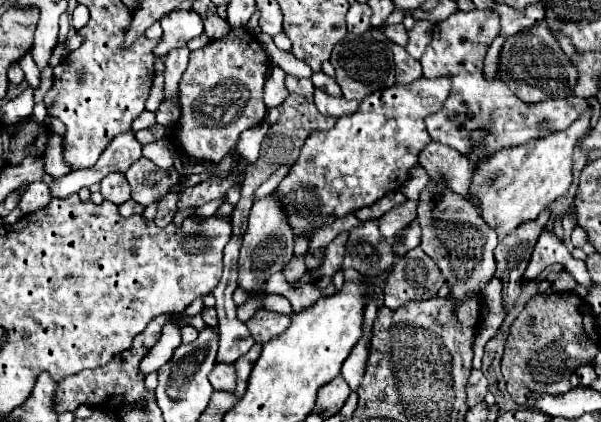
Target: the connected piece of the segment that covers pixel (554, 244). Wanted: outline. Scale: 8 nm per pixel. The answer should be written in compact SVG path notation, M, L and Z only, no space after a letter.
M543 231L537 245L535 245L535 249L533 249L531 261L525 269L523 283L537 281L539 275L543 273L543 269L547 269L549 265L555 265L555 263L565 263L569 257L571 257L571 253L567 251L565 243L559 237L555 233Z

